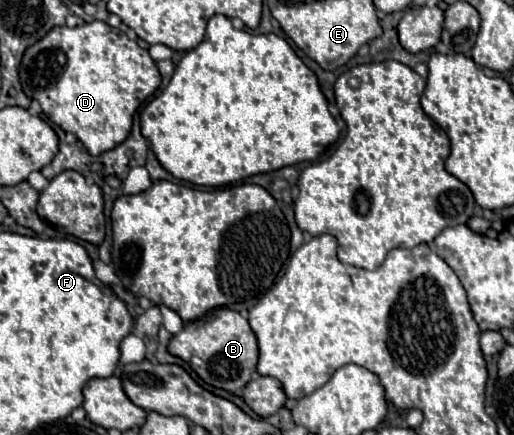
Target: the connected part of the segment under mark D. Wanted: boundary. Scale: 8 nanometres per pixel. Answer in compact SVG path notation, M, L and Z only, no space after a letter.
M86 22L76 28L56 26L40 42L30 46L20 64L20 82L28 98L36 98L42 104L44 114L58 124L64 132L72 132L96 156L104 150L112 150L130 134L132 118L140 104L144 104L160 86L160 72L148 50L130 40L124 32L108 26L106 22Z

